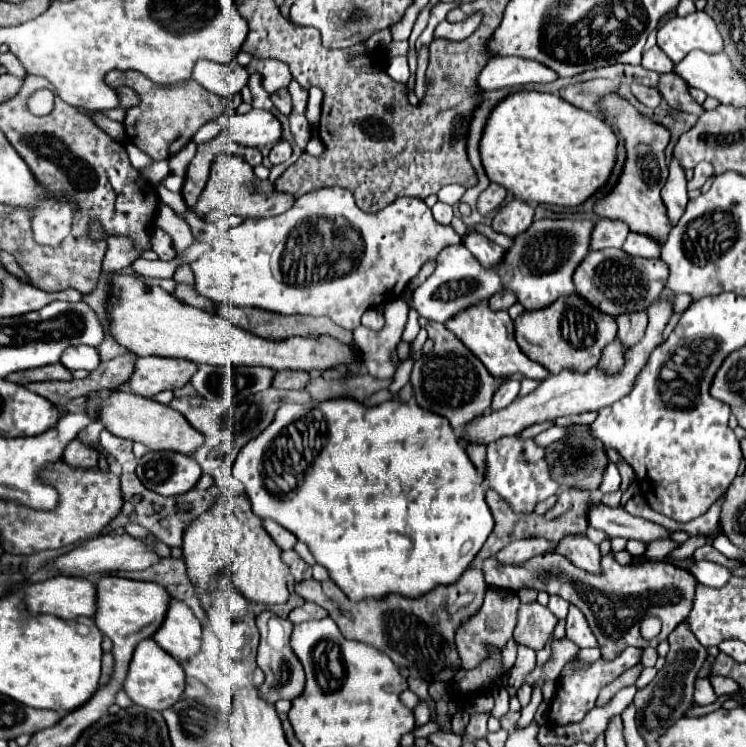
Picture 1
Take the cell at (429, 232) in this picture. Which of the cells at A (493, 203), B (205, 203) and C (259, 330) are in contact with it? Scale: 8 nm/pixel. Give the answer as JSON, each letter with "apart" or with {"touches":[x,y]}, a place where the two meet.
{"A":"apart","B":{"touches":[273,215]},"C":{"touches":[287,315]}}

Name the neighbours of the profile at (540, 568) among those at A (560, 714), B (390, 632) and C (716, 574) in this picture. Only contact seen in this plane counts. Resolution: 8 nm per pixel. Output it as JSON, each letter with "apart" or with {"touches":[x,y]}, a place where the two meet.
{"A":{"touches":[621,653]},"B":{"touches":[482,578]},"C":{"touches":[692,575]}}

